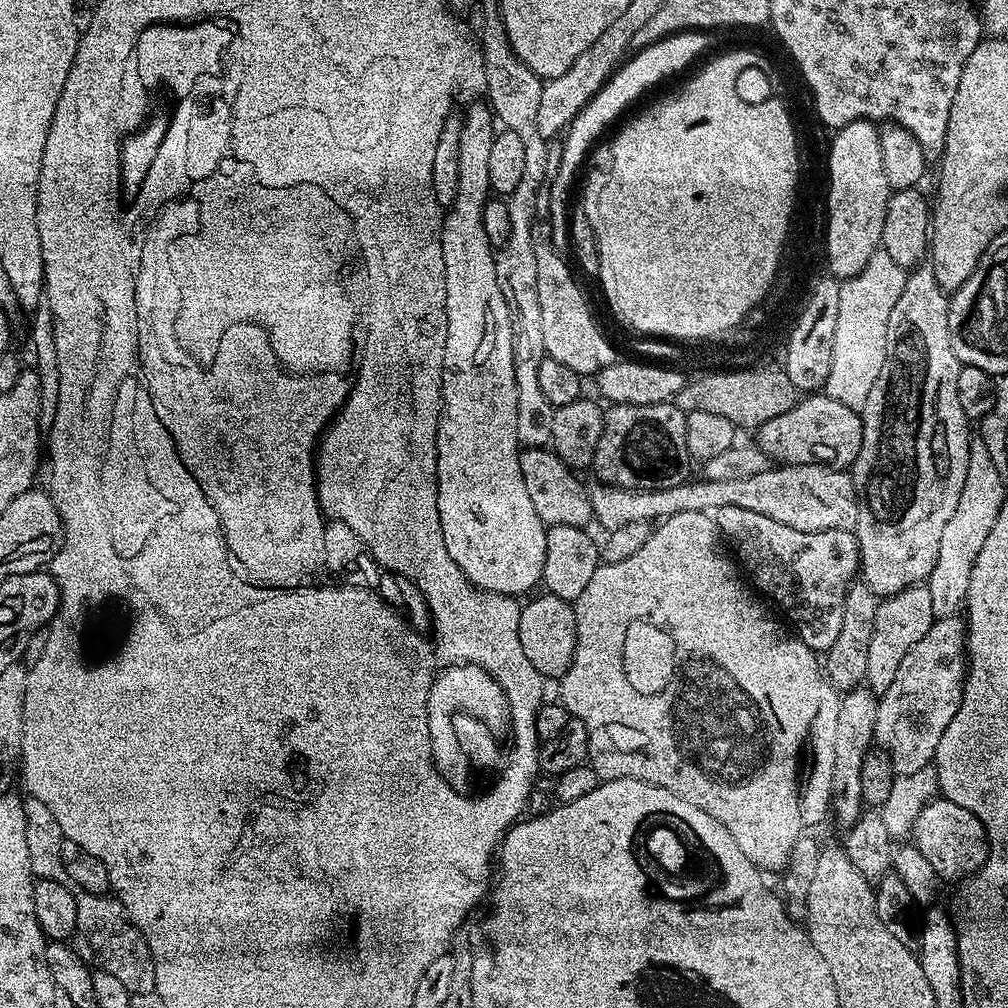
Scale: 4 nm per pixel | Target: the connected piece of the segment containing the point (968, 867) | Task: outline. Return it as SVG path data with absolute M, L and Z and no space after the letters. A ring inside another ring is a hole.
M943 798L929 800L928 805L920 811L912 827L910 840L941 881L967 881L988 860L988 835L984 832L984 824L970 814L970 810L958 806L958 802Z

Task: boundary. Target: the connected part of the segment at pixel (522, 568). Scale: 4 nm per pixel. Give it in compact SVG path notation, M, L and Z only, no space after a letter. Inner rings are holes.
M487 103L472 104L468 113L463 113L461 141L459 145L459 177L456 201L443 213L440 230L440 245L442 258L446 262L446 346L444 347L444 366L440 372L440 395L442 407L440 421L436 427L436 501L438 502L438 518L440 529L446 542L446 550L450 550L450 558L458 562L462 574L471 582L473 589L482 592L499 592L501 596L519 597L519 592L531 593L535 584L541 583L546 562L546 534L548 528L538 518L538 510L534 510L534 502L530 502L530 494L526 494L526 482L522 482L520 469L521 449L516 442L516 415L518 414L518 390L512 365L512 315L508 309L506 298L502 298L502 290L498 286L496 273L496 257L492 243L486 238L486 230L482 230L482 210L490 199L490 146L494 142L498 128L494 123L491 108Z

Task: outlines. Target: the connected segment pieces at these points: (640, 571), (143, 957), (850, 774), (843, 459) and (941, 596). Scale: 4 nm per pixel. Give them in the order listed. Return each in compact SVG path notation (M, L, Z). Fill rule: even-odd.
M709 513L674 514L669 520L659 521L653 527L652 537L648 539L646 546L642 546L642 550L638 550L638 554L630 554L626 562L601 563L594 570L594 578L590 578L586 590L582 590L582 594L574 601L576 653L568 671L559 677L558 700L571 719L580 720L582 726L586 726L588 760L592 769L600 775L601 781L641 780L670 790L670 794L678 794L678 798L690 802L690 806L698 806L698 810L706 810L710 818L718 818L718 822L722 822L722 826L726 826L726 830L734 834L734 842L738 842L742 854L746 854L746 858L750 858L757 869L769 868L770 871L779 873L786 868L794 844L802 835L801 789L798 787L798 780L796 784L796 759L800 756L800 747L803 744L805 747L809 739L812 725L817 723L819 716L816 715L819 714L820 703L824 700L826 677L817 653L807 648L799 636L789 631L783 623L780 625L755 600L757 597L753 589L742 579L737 565L720 553L720 544L722 545L722 537L715 519Z
M82 891L76 892L76 901L78 922L76 935L72 937L70 944L81 960L95 971L119 978L122 986L126 986L126 990L134 996L156 991L152 951L144 935L137 930L136 925L126 914L120 901L108 894L95 896Z
M861 686L852 692L845 692L839 697L840 705L836 708L836 717L831 717L834 726L834 750L832 751L832 800L831 811L834 820L844 830L850 829L858 822L866 805L862 798L861 771L862 762L873 747L876 735L874 722L878 718L877 693Z
M808 394L786 414L770 418L761 428L755 429L755 443L773 461L781 465L823 464L837 470L851 469L862 446L864 421L857 409L846 406L823 394Z
M979 434L973 435L968 441L966 482L958 498L958 507L954 509L954 518L946 522L946 530L942 530L938 562L934 562L934 570L926 581L926 587L930 590L930 606L934 606L934 614L938 618L955 616L965 607L972 567L982 546L986 546L986 538L990 538L990 530L994 530L994 522L1006 498L1004 488L1006 481L998 476L997 467L986 450L983 438Z

